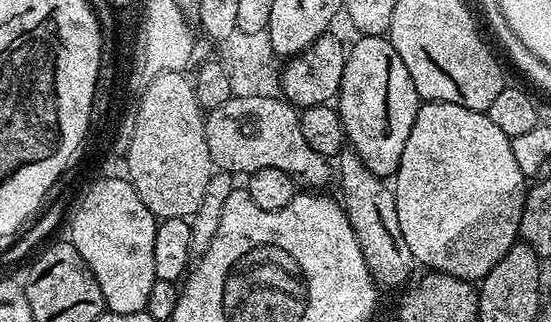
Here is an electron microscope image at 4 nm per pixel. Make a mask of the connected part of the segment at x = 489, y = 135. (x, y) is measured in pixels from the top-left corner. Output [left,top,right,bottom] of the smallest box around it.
[392,102,528,282]

